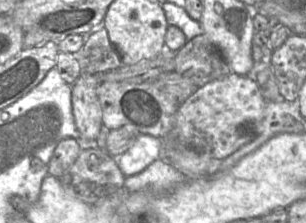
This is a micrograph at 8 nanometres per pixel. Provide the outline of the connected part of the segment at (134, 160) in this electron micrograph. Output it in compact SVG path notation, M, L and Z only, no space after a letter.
M138 134L132 146L123 154L112 156L125 177L142 172L161 158L161 141L150 135Z

